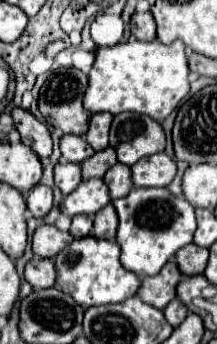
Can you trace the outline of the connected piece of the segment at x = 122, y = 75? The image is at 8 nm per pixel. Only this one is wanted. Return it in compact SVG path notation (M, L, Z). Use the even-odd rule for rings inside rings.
M123 42L113 48L99 48L95 64L89 72L89 86L83 106L91 114L99 112L137 112L147 114L155 122L163 122L189 94L189 66L185 46L173 42L171 46L153 42Z

